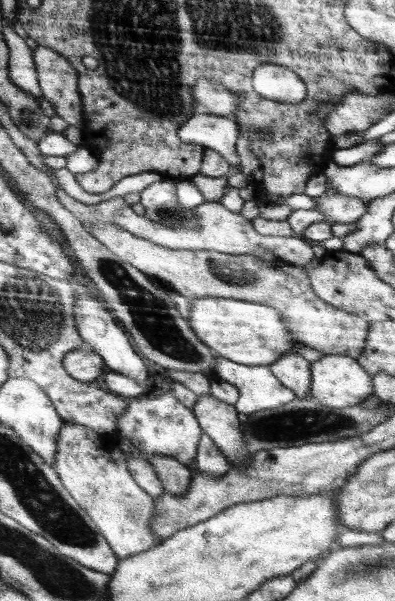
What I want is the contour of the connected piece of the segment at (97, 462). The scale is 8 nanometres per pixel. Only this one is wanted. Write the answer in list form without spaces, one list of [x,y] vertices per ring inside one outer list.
[[[65,422],[57,440],[58,448],[53,468],[59,474],[61,483],[73,495],[74,501],[93,519],[94,524],[101,529],[102,536],[109,541],[117,557],[122,560],[130,555],[148,551],[158,546],[162,541],[152,529],[152,520],[156,516],[155,499],[150,496],[134,479],[128,467],[130,455],[118,447],[118,434],[98,434],[90,427]]]

